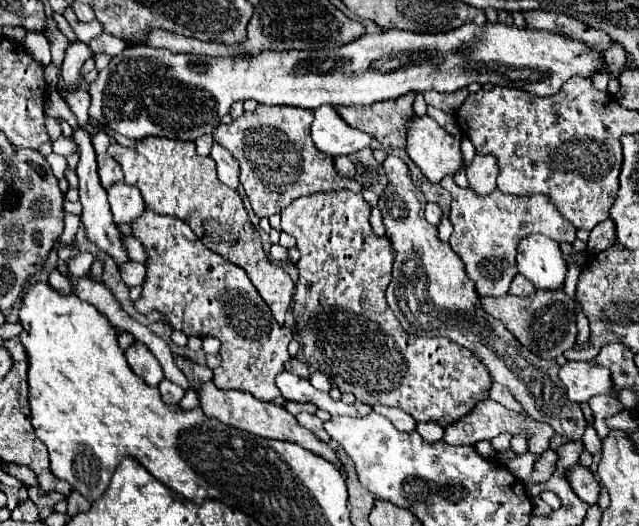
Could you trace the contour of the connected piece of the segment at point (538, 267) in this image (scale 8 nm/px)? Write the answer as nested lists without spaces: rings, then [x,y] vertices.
[[[529,234],[529,236],[525,236],[519,242],[519,246],[517,246],[515,260],[517,260],[519,274],[523,274],[527,280],[531,280],[537,290],[557,290],[565,282],[567,262],[563,258],[563,252],[561,252],[559,244],[553,242],[547,236],[541,236],[541,234]]]

